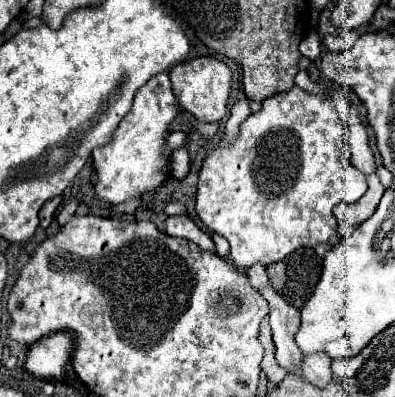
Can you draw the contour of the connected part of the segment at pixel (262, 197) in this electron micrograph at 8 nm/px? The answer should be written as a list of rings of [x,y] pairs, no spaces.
[[[293,86],[289,92],[279,92],[279,94],[273,94],[269,98],[263,100],[263,106],[259,112],[253,112],[245,122],[241,122],[239,126],[239,136],[233,140],[233,142],[225,142],[219,134],[219,140],[215,142],[213,148],[209,148],[207,156],[205,156],[205,162],[203,162],[203,168],[199,172],[199,184],[197,184],[197,204],[195,204],[195,210],[197,210],[197,216],[201,218],[201,222],[211,230],[211,232],[217,232],[221,236],[225,236],[231,244],[231,260],[237,268],[245,270],[249,268],[251,264],[259,262],[259,264],[265,264],[269,266],[271,262],[279,262],[283,260],[287,254],[295,252],[297,248],[315,248],[317,244],[321,242],[327,242],[331,236],[337,234],[337,220],[335,220],[335,214],[333,214],[333,208],[335,204],[339,202],[355,202],[363,196],[363,192],[367,190],[367,182],[365,182],[365,176],[353,166],[351,162],[351,154],[349,154],[349,126],[348,126],[348,112],[350,107],[349,93],[350,89],[344,89],[341,86],[336,86],[334,94],[330,95],[313,94],[299,88],[299,86]]]

